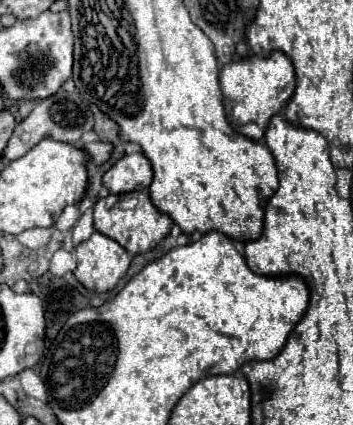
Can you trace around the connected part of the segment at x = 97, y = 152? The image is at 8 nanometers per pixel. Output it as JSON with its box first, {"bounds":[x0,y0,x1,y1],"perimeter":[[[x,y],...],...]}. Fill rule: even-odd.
{"bounds":[85,141,113,169],"perimeter":[[[97,141],[97,143],[87,143],[85,145],[87,153],[91,155],[93,163],[87,165],[87,169],[91,169],[93,165],[99,165],[99,163],[105,163],[109,157],[111,157],[111,151],[113,151],[113,145],[107,143],[107,141]]]}

